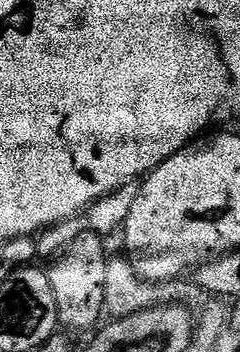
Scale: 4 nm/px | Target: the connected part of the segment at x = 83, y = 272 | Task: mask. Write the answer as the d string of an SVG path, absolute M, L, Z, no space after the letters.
M82 233L80 237L73 238L52 264L56 265L47 273L53 287L53 299L57 299L59 324L64 330L72 329L75 333L83 333L91 328L94 330L100 324L99 316L104 316L105 267L109 252L103 246L103 241L104 238L97 233Z

